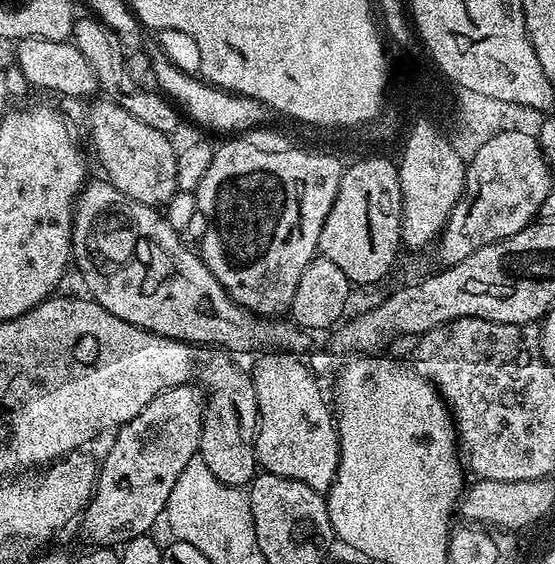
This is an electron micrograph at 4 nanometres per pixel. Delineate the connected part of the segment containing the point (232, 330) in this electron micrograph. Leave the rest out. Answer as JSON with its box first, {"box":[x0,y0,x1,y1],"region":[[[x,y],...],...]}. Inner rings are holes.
{"box":[72,180,313,355],"region":[[[107,180],[101,182],[89,181],[81,190],[79,198],[76,200],[76,209],[72,216],[72,257],[74,266],[80,269],[80,278],[84,281],[86,288],[85,293],[100,307],[106,308],[108,312],[114,316],[118,316],[118,320],[126,320],[130,324],[134,324],[143,330],[149,330],[151,334],[161,334],[164,338],[176,338],[179,342],[187,342],[189,344],[197,344],[196,342],[206,342],[212,344],[214,348],[223,348],[225,351],[231,352],[233,355],[248,354],[251,350],[255,352],[308,352],[313,349],[313,335],[309,331],[303,330],[297,326],[295,322],[284,316],[257,316],[250,310],[239,306],[237,302],[226,292],[226,288],[222,288],[222,284],[218,284],[218,280],[210,272],[210,268],[206,268],[204,259],[200,257],[195,249],[192,250],[183,242],[181,231],[175,230],[167,217],[159,209],[151,206],[143,206],[141,202],[130,200],[130,196],[126,196],[122,192],[118,192],[118,188],[114,188],[112,183]]]}

